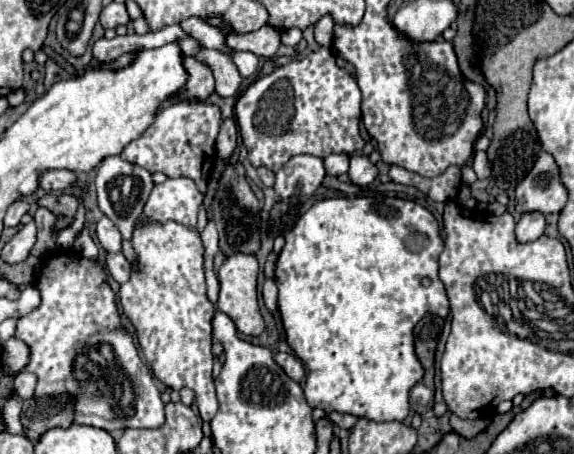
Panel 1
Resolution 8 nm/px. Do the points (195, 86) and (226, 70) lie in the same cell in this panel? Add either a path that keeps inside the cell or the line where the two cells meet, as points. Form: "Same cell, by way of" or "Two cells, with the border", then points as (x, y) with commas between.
Two cells, with the border (195, 56), (200, 61), (203, 61), (203, 64), (208, 65), (208, 67), (210, 67), (210, 69), (212, 70), (215, 79), (215, 92)

